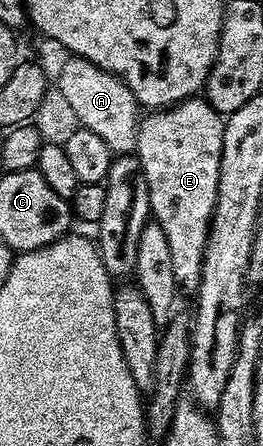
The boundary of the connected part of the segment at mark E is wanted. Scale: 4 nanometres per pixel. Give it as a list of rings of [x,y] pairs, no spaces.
[[[202,97],[151,110],[138,124],[136,156],[147,182],[150,215],[168,239],[175,281],[183,292],[197,292],[200,285],[210,218],[218,196],[225,128],[225,118]]]

